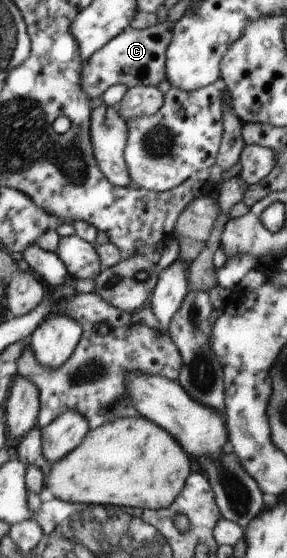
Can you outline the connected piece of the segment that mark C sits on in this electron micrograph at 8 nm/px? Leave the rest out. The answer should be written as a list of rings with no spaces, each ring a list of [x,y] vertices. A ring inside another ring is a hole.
[[[166,18],[164,22],[141,30],[128,27],[120,35],[109,40],[100,51],[83,62],[84,69],[80,74],[80,84],[84,92],[92,98],[97,98],[102,96],[107,88],[117,84],[125,87],[140,85],[156,87],[167,76],[164,72],[164,63],[168,45],[172,41],[174,24],[175,22],[170,22]]]

